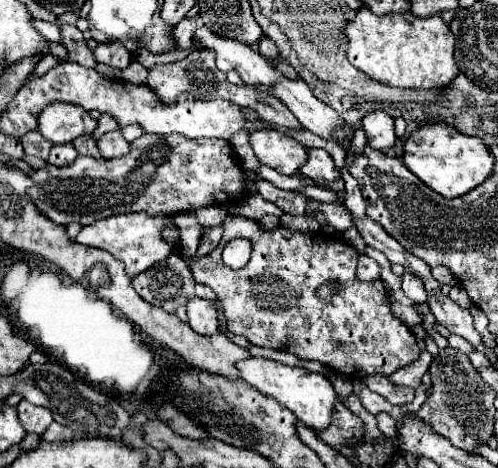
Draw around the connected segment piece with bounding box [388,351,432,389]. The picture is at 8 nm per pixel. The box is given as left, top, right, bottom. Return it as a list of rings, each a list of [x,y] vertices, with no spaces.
[[[422,351],[420,357],[418,357],[412,365],[394,371],[388,379],[390,379],[392,385],[396,385],[396,387],[418,389],[420,383],[422,383],[422,375],[424,375],[424,373],[428,371],[428,367],[430,367],[430,361],[432,361],[430,353],[428,353],[428,351]]]

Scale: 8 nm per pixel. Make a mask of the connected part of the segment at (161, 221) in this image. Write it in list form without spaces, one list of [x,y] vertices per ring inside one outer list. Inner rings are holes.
[[[148,213],[112,215],[108,219],[100,219],[100,221],[88,225],[88,227],[82,227],[82,231],[78,233],[78,237],[74,241],[82,243],[82,245],[90,245],[90,247],[110,251],[116,259],[124,261],[126,275],[136,277],[142,271],[146,271],[148,267],[152,267],[154,263],[160,263],[160,261],[168,259],[168,255],[178,249],[174,243],[166,241],[164,235],[162,235],[164,229],[172,229],[172,227],[176,227],[172,217],[154,217],[154,215],[148,215]]]

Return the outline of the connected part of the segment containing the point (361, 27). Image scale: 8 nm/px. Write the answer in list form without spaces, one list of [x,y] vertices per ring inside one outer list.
[[[368,7],[358,9],[356,17],[346,27],[348,35],[348,59],[354,67],[364,71],[368,77],[400,87],[400,89],[436,89],[436,87],[448,87],[452,79],[460,73],[458,65],[454,61],[454,37],[448,25],[442,21],[440,15],[432,17],[416,17],[414,13],[390,13],[390,15],[374,15]]]

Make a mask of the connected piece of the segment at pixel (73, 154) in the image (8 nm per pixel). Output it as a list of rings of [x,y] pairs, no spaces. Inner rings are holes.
[[[70,143],[54,145],[54,147],[50,149],[48,163],[54,163],[54,165],[70,165],[70,163],[74,163],[76,157],[78,157],[78,151],[76,151]]]

